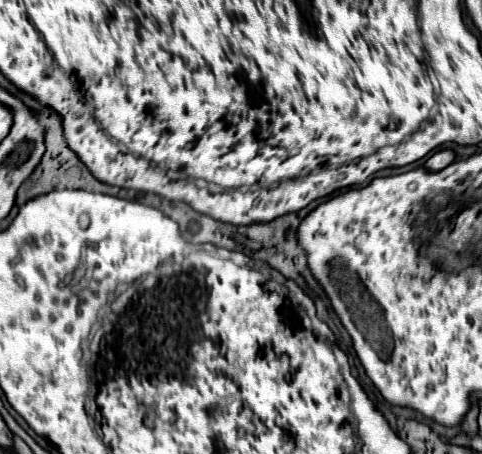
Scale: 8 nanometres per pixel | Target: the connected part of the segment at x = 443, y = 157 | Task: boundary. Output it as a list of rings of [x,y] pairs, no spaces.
[[[441,149],[441,151],[437,151],[431,159],[427,159],[427,169],[431,169],[431,171],[435,171],[435,169],[443,169],[443,167],[447,167],[449,163],[453,163],[455,161],[455,153],[453,153],[453,149]]]

